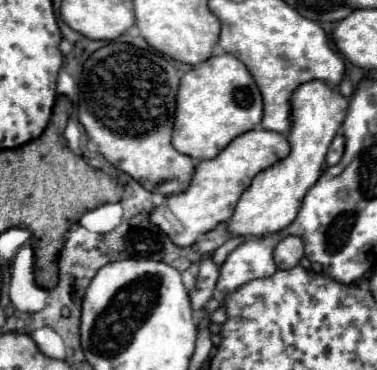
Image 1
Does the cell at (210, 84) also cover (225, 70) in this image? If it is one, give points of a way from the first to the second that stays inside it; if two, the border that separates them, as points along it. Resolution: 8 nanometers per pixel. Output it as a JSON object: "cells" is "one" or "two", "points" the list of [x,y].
{"cells":"one","points":[[219,77]]}

